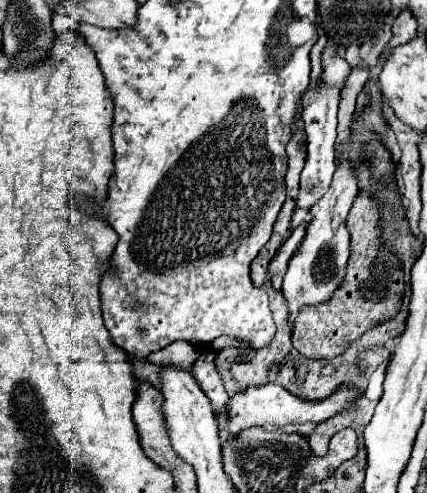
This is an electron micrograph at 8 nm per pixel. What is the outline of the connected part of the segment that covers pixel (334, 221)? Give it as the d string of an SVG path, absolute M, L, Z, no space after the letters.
M349 157L343 159L333 175L333 183L329 191L309 211L311 221L307 223L307 235L301 241L299 251L291 257L289 269L283 277L283 287L281 287L289 307L291 327L295 327L295 319L303 307L315 307L329 301L345 279L345 267L349 259L349 231L345 227L345 219L353 205L353 199L359 193L357 181L359 181L357 171L351 159Z

